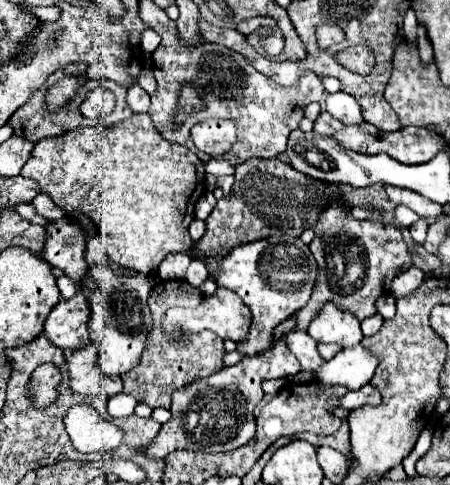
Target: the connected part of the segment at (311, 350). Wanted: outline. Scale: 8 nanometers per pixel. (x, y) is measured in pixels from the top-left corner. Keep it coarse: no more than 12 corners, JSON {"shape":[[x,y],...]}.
{"shape":[[288,332],[286,346],[304,370],[324,364],[308,332]]}

